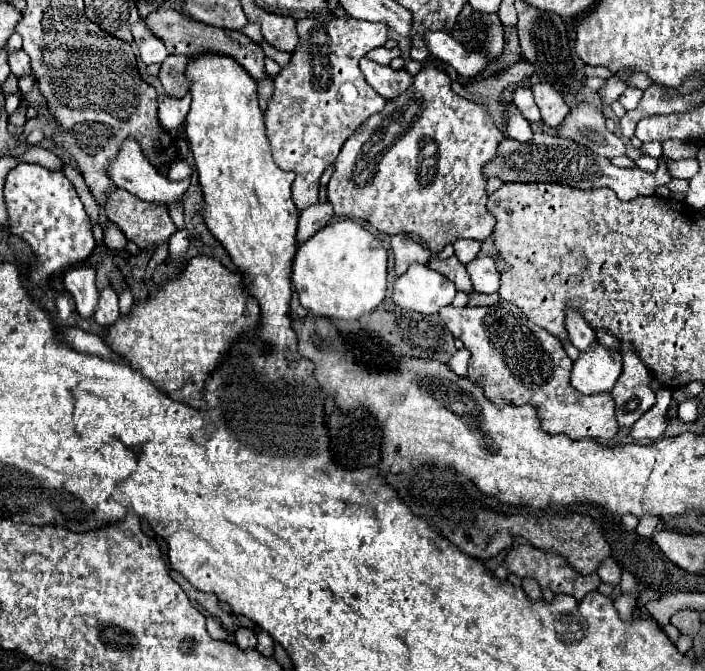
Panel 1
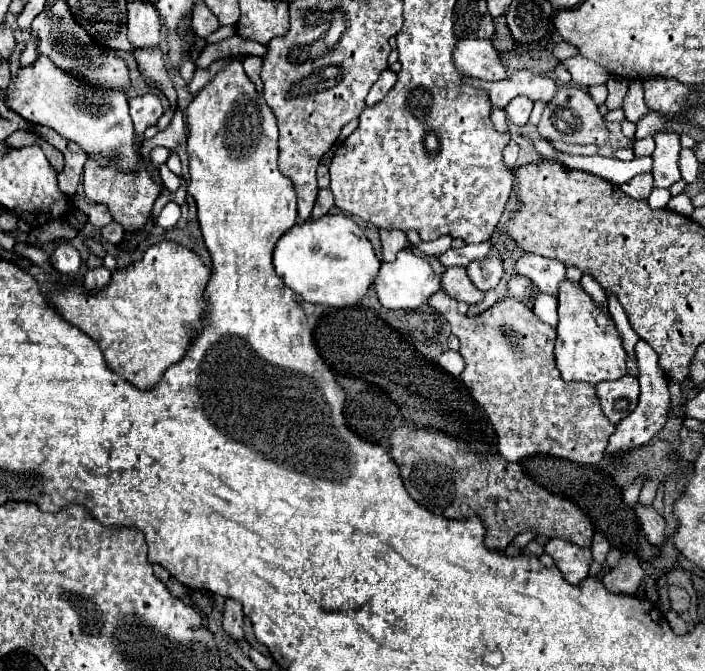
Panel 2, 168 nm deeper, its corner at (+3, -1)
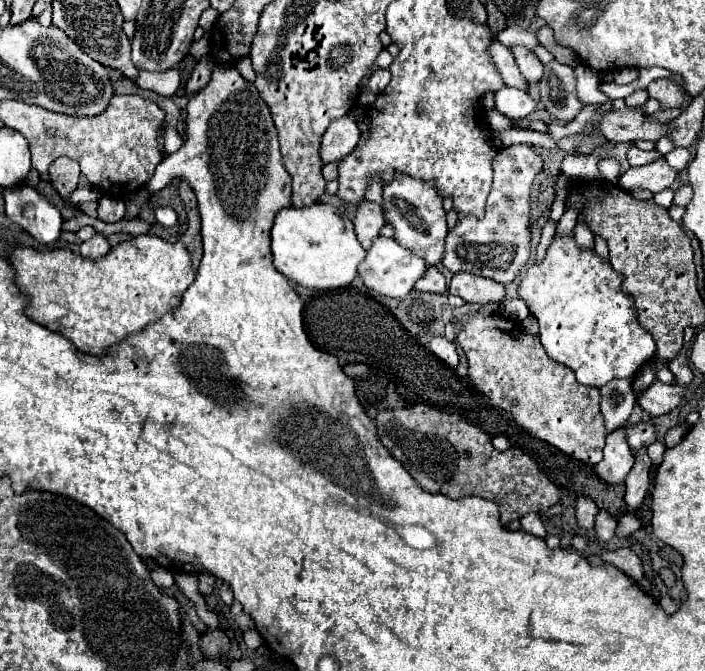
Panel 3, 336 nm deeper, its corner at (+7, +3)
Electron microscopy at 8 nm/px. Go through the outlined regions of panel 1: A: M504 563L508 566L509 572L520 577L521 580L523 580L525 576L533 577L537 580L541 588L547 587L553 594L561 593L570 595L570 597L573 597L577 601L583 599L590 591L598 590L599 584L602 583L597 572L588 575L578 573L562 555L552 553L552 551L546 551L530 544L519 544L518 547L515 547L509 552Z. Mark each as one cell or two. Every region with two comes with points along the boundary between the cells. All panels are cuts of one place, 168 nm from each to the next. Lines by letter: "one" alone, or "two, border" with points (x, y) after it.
A: one

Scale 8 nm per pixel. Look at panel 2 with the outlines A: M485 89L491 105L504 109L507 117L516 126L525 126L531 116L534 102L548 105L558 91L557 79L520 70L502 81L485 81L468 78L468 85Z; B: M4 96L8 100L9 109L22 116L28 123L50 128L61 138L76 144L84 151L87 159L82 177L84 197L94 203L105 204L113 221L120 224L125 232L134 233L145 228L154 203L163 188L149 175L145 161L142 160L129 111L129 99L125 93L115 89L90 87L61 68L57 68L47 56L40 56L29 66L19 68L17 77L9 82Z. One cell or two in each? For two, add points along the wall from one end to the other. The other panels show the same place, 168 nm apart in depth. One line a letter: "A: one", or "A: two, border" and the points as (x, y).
A: two, border (534, 101), (525, 95), (516, 95), (504, 108)
B: two, border (142, 160), (133, 172), (121, 172), (110, 166), (100, 166), (92, 160), (87, 161)

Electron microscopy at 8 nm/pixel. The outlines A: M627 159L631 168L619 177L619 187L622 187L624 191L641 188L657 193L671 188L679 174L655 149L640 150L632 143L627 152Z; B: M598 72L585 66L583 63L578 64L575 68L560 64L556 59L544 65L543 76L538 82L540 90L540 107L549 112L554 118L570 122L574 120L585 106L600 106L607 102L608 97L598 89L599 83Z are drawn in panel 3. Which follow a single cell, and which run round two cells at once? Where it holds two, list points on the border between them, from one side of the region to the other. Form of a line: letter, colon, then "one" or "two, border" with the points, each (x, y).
A: two, border (661, 158), (653, 162), (631, 167)
B: two, border (573, 69), (576, 79), (575, 92), (577, 99), (583, 106)

